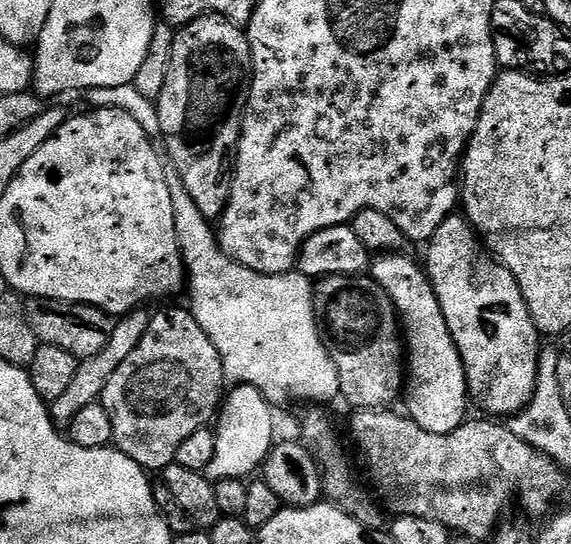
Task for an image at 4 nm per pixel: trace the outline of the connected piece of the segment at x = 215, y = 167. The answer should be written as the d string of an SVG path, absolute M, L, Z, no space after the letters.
M199 16L194 22L190 22L189 24L183 25L176 32L176 37L174 38L174 42L172 43L172 53L170 54L170 66L168 67L168 73L166 74L166 86L162 86L162 94L158 97L157 100L154 101L154 108L156 108L156 120L160 123L160 132L164 135L164 148L163 151L166 153L168 151L168 156L170 159L171 167L176 168L178 170L178 174L182 178L182 186L186 186L186 194L190 194L190 198L194 198L194 206L198 206L198 210L202 210L202 214L206 219L210 222L219 221L220 217L223 216L224 211L226 210L226 206L228 205L228 199L230 198L230 190L232 189L232 178L234 175L234 169L236 166L236 148L240 145L240 131L242 130L242 126L244 125L244 111L246 110L246 106L248 105L248 95L250 94L250 90L252 89L252 55L250 54L250 46L248 45L248 37L246 35L245 29L238 24L232 24L226 17L224 16Z

